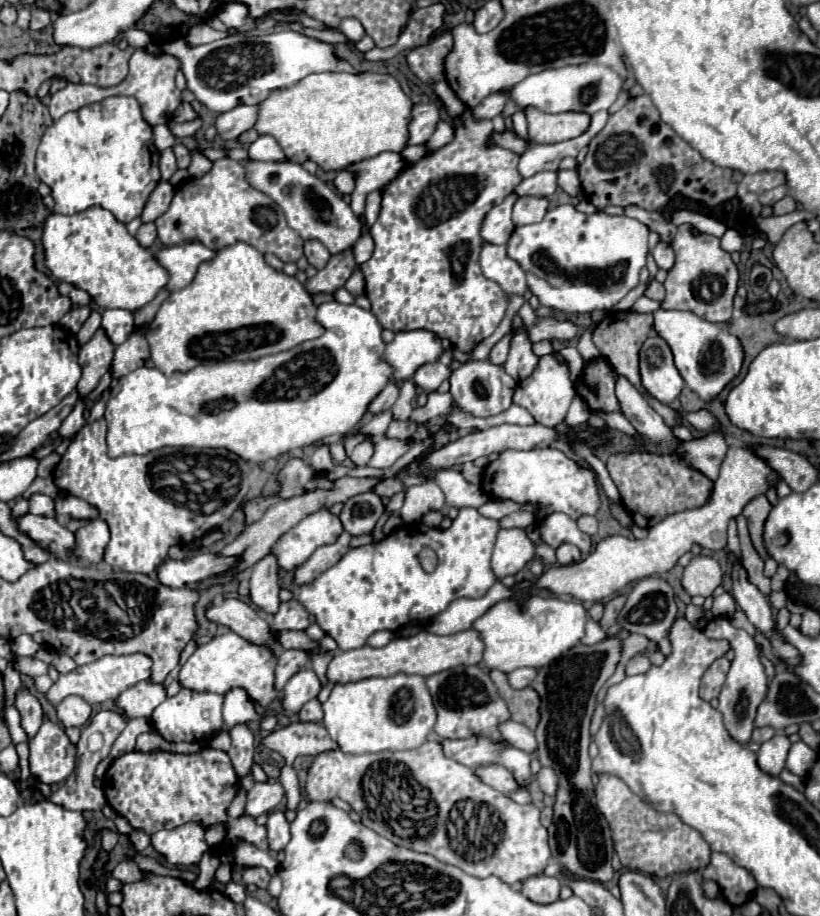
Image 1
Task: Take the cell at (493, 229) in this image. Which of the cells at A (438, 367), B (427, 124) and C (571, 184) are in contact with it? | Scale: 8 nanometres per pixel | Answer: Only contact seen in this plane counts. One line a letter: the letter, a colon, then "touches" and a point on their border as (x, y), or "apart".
A: apart
B: apart
C: apart

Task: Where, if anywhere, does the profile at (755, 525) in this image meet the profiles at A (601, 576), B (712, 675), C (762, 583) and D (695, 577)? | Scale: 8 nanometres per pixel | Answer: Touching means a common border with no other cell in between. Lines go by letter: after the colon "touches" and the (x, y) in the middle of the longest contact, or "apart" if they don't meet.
A: touches (749, 500)
B: apart
C: touches (752, 541)
D: apart

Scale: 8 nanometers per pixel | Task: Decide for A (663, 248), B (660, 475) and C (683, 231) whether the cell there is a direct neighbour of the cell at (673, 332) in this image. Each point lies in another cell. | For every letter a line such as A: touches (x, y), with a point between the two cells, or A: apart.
A: apart
B: apart
C: touches (694, 314)

